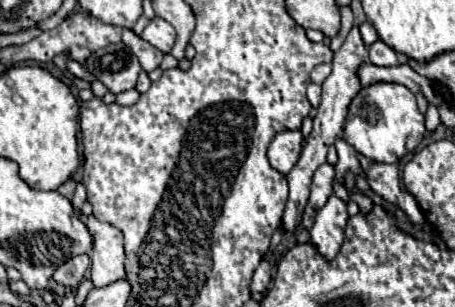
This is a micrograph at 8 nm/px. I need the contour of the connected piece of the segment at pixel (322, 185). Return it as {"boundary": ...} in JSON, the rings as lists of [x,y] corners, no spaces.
{"boundary":[[[328,163],[320,165],[318,171],[314,173],[312,189],[310,189],[310,201],[306,205],[304,219],[302,219],[302,225],[306,229],[312,229],[314,219],[316,219],[316,213],[324,207],[326,199],[332,195],[332,179],[334,179],[334,167],[328,165]]]}

